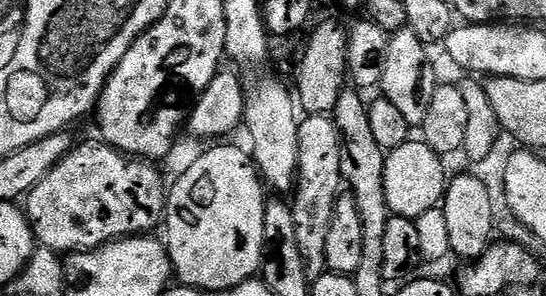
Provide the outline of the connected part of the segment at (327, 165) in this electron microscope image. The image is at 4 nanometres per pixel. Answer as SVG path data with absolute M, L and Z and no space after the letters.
M310 114L302 117L300 123L297 185L291 205L295 212L295 233L299 240L299 252L303 255L307 276L312 280L326 273L327 228L331 228L333 209L337 207L337 189L342 189L343 186L341 137L332 117L324 114Z

